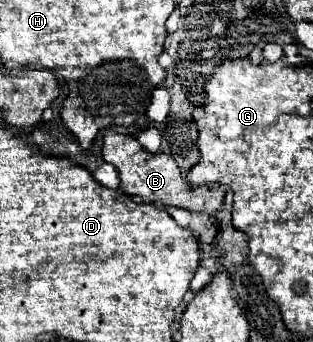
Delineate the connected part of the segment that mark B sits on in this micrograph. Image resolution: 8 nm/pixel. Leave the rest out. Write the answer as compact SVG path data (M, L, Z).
M112 130L104 136L104 148L102 148L104 162L116 166L120 174L120 188L128 196L138 196L142 202L148 204L162 204L164 208L176 206L198 214L214 216L218 210L222 210L224 192L222 190L210 190L210 192L198 192L188 186L188 182L180 176L180 170L170 154L150 154L146 152L136 138L116 134Z

